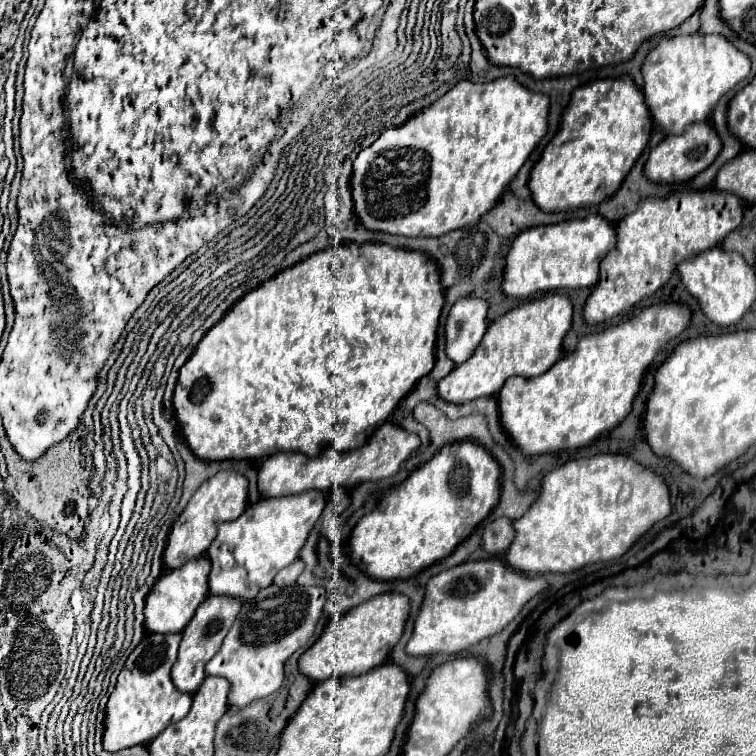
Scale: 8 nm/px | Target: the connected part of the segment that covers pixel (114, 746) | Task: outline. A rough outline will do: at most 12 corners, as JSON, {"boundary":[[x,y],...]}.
{"boundary":[[146,634],[106,704],[106,752],[190,712],[170,678],[180,634]]}

